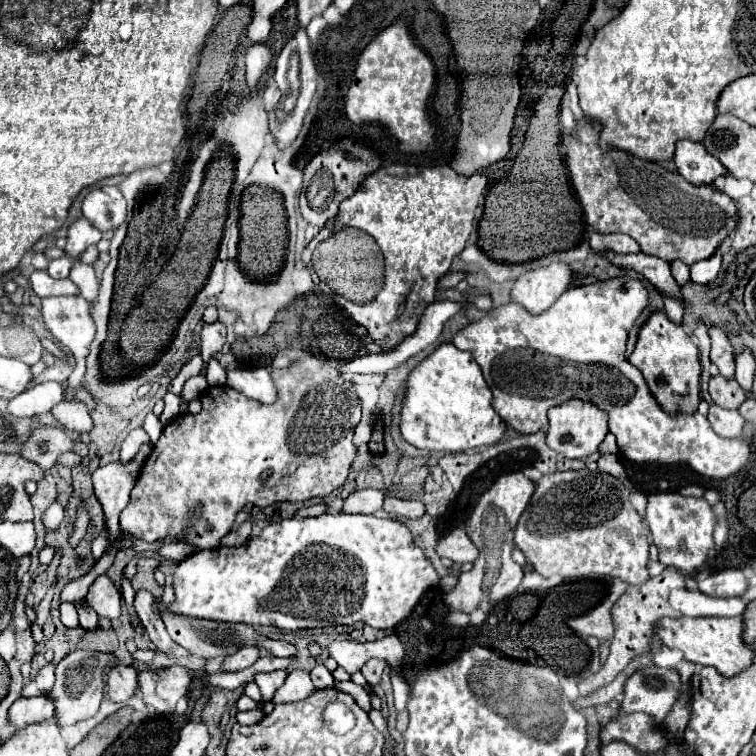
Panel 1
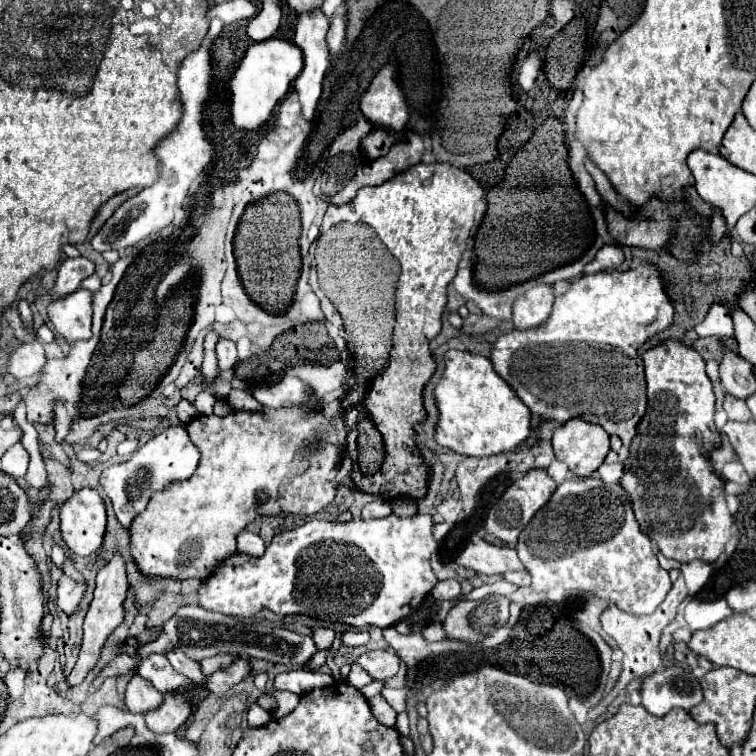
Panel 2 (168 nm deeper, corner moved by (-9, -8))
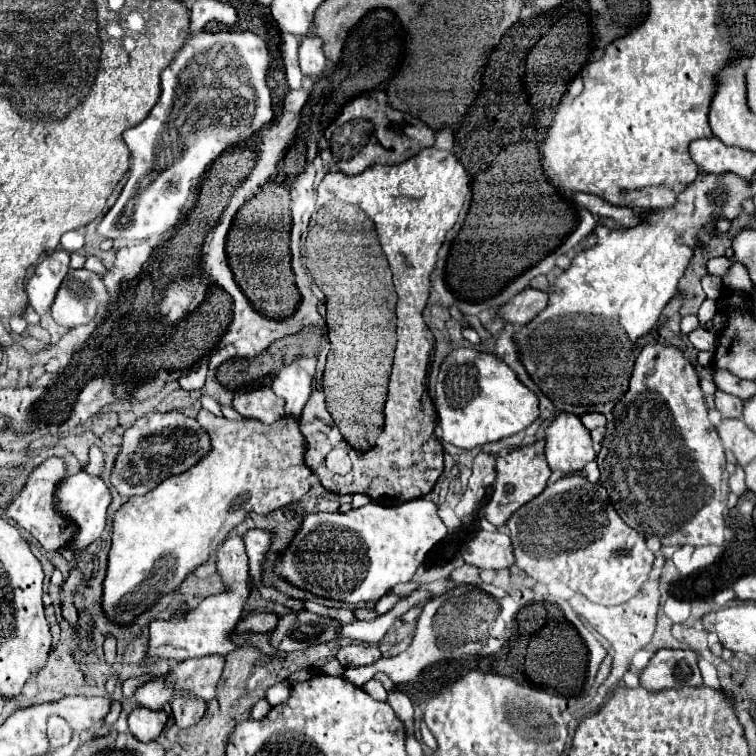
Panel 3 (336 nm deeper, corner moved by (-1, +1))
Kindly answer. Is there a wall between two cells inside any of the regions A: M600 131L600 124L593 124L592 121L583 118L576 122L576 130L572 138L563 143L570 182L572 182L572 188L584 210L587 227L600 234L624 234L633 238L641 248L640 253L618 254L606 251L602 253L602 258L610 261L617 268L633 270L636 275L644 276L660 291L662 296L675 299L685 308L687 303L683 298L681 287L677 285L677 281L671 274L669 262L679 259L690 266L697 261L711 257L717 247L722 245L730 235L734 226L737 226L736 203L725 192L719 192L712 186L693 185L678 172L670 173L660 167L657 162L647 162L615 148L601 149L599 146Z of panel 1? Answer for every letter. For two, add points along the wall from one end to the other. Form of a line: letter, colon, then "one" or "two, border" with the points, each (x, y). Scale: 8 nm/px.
A: two, border (641, 252), (658, 256), (668, 262)

